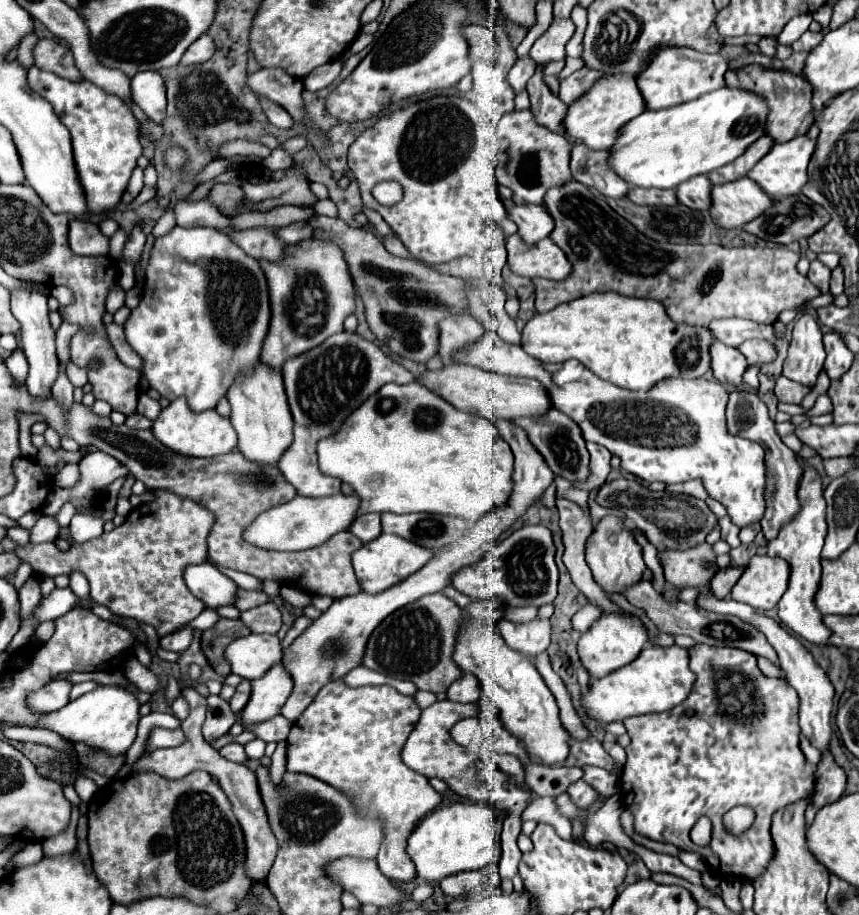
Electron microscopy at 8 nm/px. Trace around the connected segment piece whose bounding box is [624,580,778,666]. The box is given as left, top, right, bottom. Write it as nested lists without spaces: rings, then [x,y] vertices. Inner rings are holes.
[[[640,580],[638,584],[634,584],[632,588],[626,590],[624,594],[628,598],[628,602],[640,610],[646,612],[646,616],[654,622],[654,626],[658,628],[658,632],[664,634],[686,634],[690,638],[694,638],[698,644],[708,644],[708,646],[728,646],[728,648],[740,648],[746,652],[752,652],[756,656],[764,656],[768,658],[772,664],[778,666],[778,656],[774,652],[774,648],[768,644],[766,636],[762,632],[758,632],[756,628],[752,628],[750,624],[742,622],[736,616],[722,616],[722,614],[712,614],[706,612],[702,608],[696,608],[694,604],[688,602],[670,602],[664,598],[664,594],[656,592],[654,586],[646,580]]]

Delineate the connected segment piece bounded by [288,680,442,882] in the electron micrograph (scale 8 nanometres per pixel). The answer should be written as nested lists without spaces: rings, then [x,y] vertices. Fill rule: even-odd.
[[[332,680],[292,724],[288,736],[290,772],[304,772],[342,788],[354,796],[364,816],[380,816],[384,820],[386,840],[376,862],[380,872],[394,882],[416,878],[416,868],[406,854],[406,840],[414,824],[442,802],[442,796],[428,784],[428,778],[416,774],[400,758],[400,750],[418,718],[420,708],[414,698],[396,692],[392,686],[350,688],[342,680]]]

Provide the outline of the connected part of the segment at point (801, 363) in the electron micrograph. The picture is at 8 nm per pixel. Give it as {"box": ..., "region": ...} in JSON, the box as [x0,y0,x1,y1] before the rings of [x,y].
{"box":[784,314,826,388],"region":[[[810,314],[800,316],[792,330],[788,358],[784,360],[784,376],[792,382],[814,388],[824,370],[824,358],[826,352],[818,322]]]}

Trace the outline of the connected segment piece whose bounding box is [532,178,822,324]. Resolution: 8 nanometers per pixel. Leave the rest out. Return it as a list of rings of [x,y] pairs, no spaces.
[[[570,178],[562,188],[550,188],[544,200],[546,210],[554,220],[554,230],[550,238],[556,246],[564,250],[568,260],[572,262],[572,274],[566,280],[546,280],[532,278],[534,294],[536,294],[536,310],[548,312],[562,302],[570,302],[580,296],[588,296],[594,292],[618,292],[622,296],[634,298],[652,298],[664,304],[666,314],[680,324],[708,324],[714,318],[748,318],[758,324],[774,324],[778,314],[796,308],[802,302],[820,296],[822,292],[796,270],[800,254],[790,252],[784,246],[776,248],[726,248],[720,244],[672,244],[672,242],[656,242],[642,236],[626,218],[614,212],[604,198],[600,198],[590,188],[582,186],[574,178]]]

